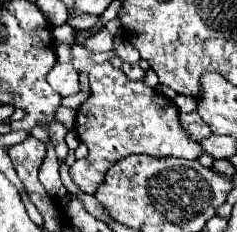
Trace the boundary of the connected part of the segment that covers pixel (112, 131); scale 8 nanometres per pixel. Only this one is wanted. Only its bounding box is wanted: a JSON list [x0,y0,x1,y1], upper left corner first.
[70,45,202,195]

